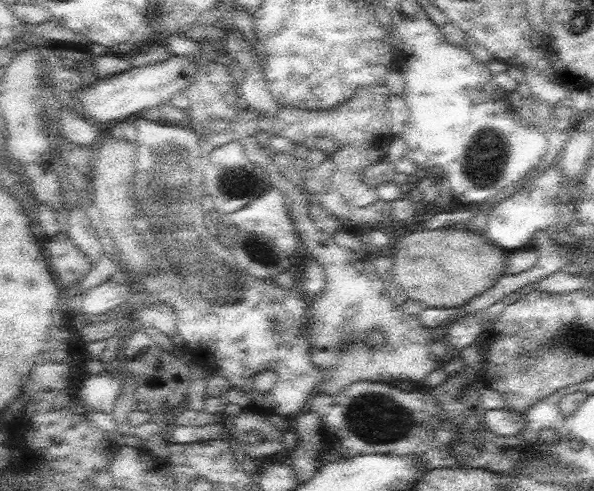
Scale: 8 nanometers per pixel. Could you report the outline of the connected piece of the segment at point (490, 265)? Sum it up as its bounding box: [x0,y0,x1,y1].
[391,226,508,309]

